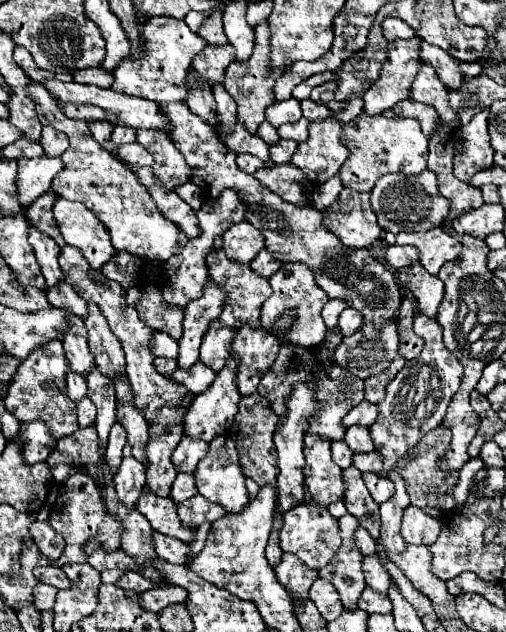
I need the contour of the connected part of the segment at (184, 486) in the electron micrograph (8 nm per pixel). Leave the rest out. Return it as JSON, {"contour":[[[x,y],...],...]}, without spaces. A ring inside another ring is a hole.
{"contour":[[[180,472],[178,478],[174,480],[174,486],[172,486],[172,500],[176,504],[192,498],[196,494],[196,484],[194,484],[194,474],[190,472]]]}

